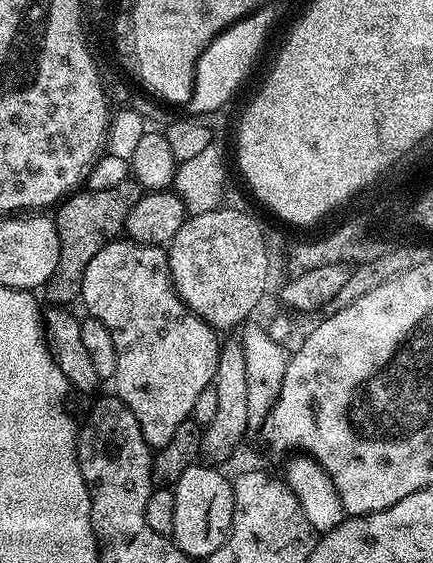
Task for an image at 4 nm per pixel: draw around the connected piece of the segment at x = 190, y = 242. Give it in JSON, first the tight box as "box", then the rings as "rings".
{"box":[167,208,268,332],"rings":[[[219,208],[202,212],[201,215],[185,217],[182,228],[172,237],[167,247],[168,263],[172,282],[188,309],[199,316],[203,322],[211,324],[217,332],[232,332],[240,328],[254,304],[266,294],[268,286],[268,246],[264,243],[264,230],[248,214],[240,210]]]}

